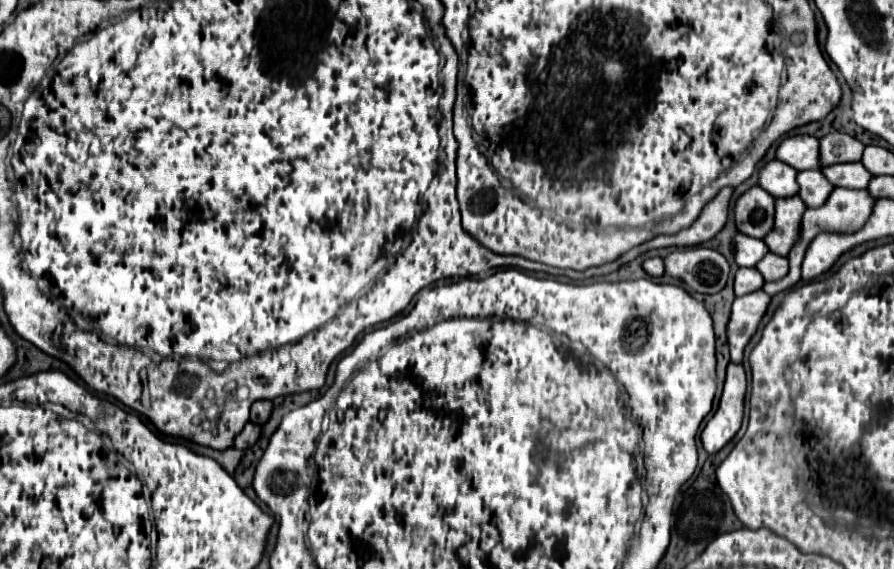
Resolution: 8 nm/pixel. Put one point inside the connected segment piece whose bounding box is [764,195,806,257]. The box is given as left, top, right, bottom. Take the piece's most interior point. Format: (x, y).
(788, 210)

